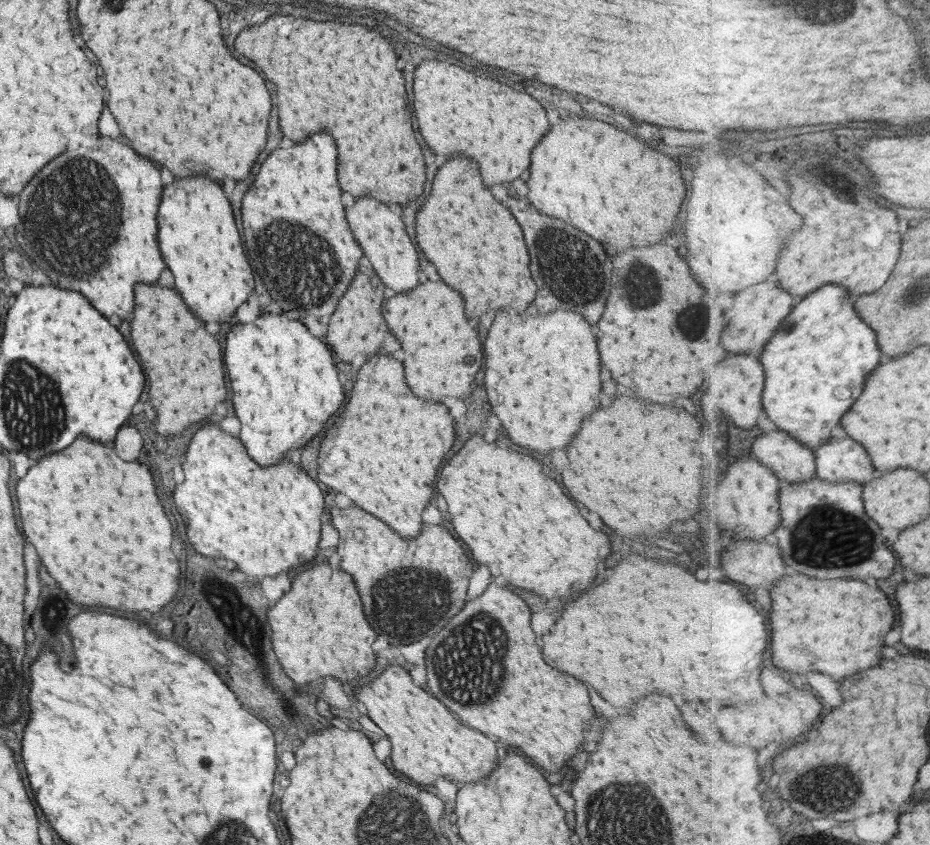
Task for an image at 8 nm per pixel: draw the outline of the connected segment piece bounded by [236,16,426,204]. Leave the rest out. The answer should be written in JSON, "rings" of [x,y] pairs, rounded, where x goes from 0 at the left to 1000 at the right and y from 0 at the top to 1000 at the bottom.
{"rings":[[[290,19],[280,33],[269,33],[262,38],[258,38],[258,43],[254,45],[254,62],[260,64],[262,69],[271,71],[277,80],[280,88],[284,90],[284,76],[288,76],[286,90],[288,95],[292,95],[292,80],[299,80],[301,92],[312,92],[312,104],[308,104],[305,97],[301,97],[301,102],[305,104],[305,109],[297,109],[297,121],[299,121],[299,135],[301,135],[301,151],[305,156],[308,163],[316,166],[316,168],[327,168],[331,161],[340,159],[340,156],[353,156],[363,173],[363,215],[366,222],[378,232],[400,232],[413,241],[443,241],[445,237],[449,237],[456,230],[456,213],[458,213],[458,201],[456,201],[456,182],[445,163],[445,151],[443,151],[443,130],[439,123],[439,111],[434,107],[434,92],[432,85],[426,78],[426,64],[422,59],[422,54],[415,50],[415,45],[406,38],[398,38],[389,31],[374,31],[374,28],[363,28],[363,26],[340,26],[340,24],[325,24],[325,21],[316,21],[316,19]]]}

